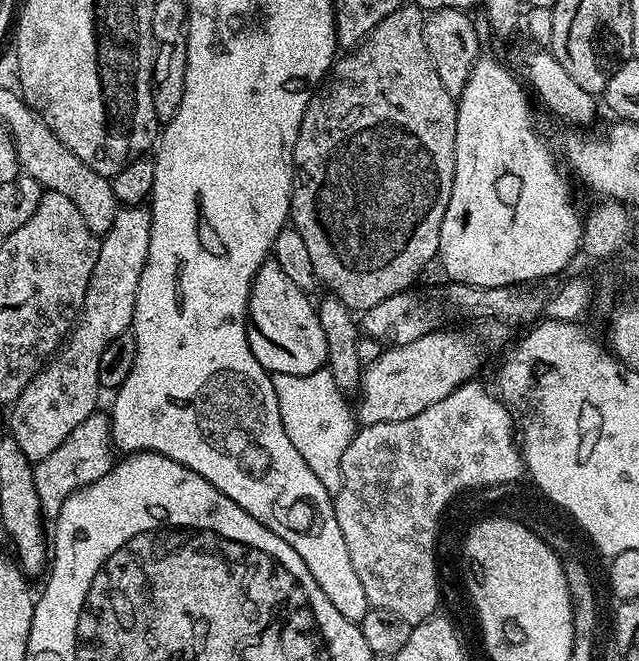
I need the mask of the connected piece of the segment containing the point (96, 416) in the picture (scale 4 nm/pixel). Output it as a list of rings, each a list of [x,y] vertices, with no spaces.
[[[97,410],[81,422],[73,432],[63,440],[58,450],[53,450],[48,457],[35,461],[32,473],[34,474],[34,488],[38,490],[40,509],[45,517],[55,518],[62,510],[66,498],[74,494],[79,488],[93,484],[102,474],[112,469],[114,456],[108,453],[110,449],[110,420],[103,411]]]

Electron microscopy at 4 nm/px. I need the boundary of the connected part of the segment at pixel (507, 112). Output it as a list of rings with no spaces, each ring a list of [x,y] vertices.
[[[488,54],[481,55],[480,59],[477,60],[474,70],[470,74],[470,78],[466,82],[466,86],[462,91],[460,91],[459,97],[456,102],[456,161],[454,162],[454,186],[450,190],[450,206],[446,206],[446,218],[442,218],[442,230],[440,231],[440,251],[438,253],[438,264],[441,264],[444,267],[444,272],[449,277],[449,281],[458,283],[458,284],[469,284],[470,286],[482,286],[483,288],[493,288],[494,286],[510,286],[515,284],[517,286],[528,286],[533,282],[531,280],[542,280],[546,276],[556,276],[572,259],[575,258],[576,252],[581,251],[582,248],[582,216],[581,213],[576,213],[572,209],[572,200],[568,197],[568,184],[564,181],[564,176],[562,173],[556,169],[556,160],[552,157],[552,152],[548,149],[548,144],[539,136],[538,133],[532,129],[532,108],[528,105],[528,96],[529,93],[525,90],[525,87],[521,84],[521,81],[511,76],[502,65],[499,64],[496,60],[491,60],[488,57]]]

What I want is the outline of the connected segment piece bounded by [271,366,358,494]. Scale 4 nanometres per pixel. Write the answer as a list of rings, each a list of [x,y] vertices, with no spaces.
[[[328,367],[319,368],[314,374],[271,373],[274,394],[278,398],[278,410],[282,414],[282,426],[294,442],[294,450],[306,458],[306,466],[314,470],[318,482],[330,493],[342,490],[342,454],[350,446],[358,424],[353,409],[344,401],[345,393],[334,382]]]

